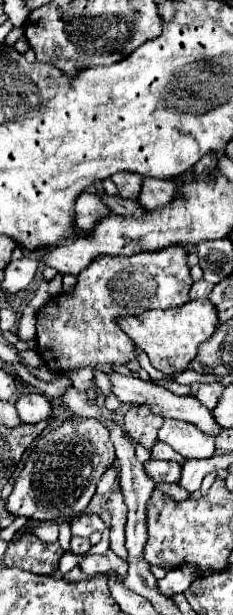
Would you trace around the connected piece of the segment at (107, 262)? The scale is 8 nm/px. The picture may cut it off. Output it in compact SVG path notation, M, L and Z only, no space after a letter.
M166 249L132 255L130 259L110 259L106 255L94 259L78 275L70 293L52 297L36 315L36 349L50 371L68 375L88 365L126 365L134 361L138 349L116 321L118 317L140 315L146 309L170 309L188 303L192 277L186 255L186 249Z

